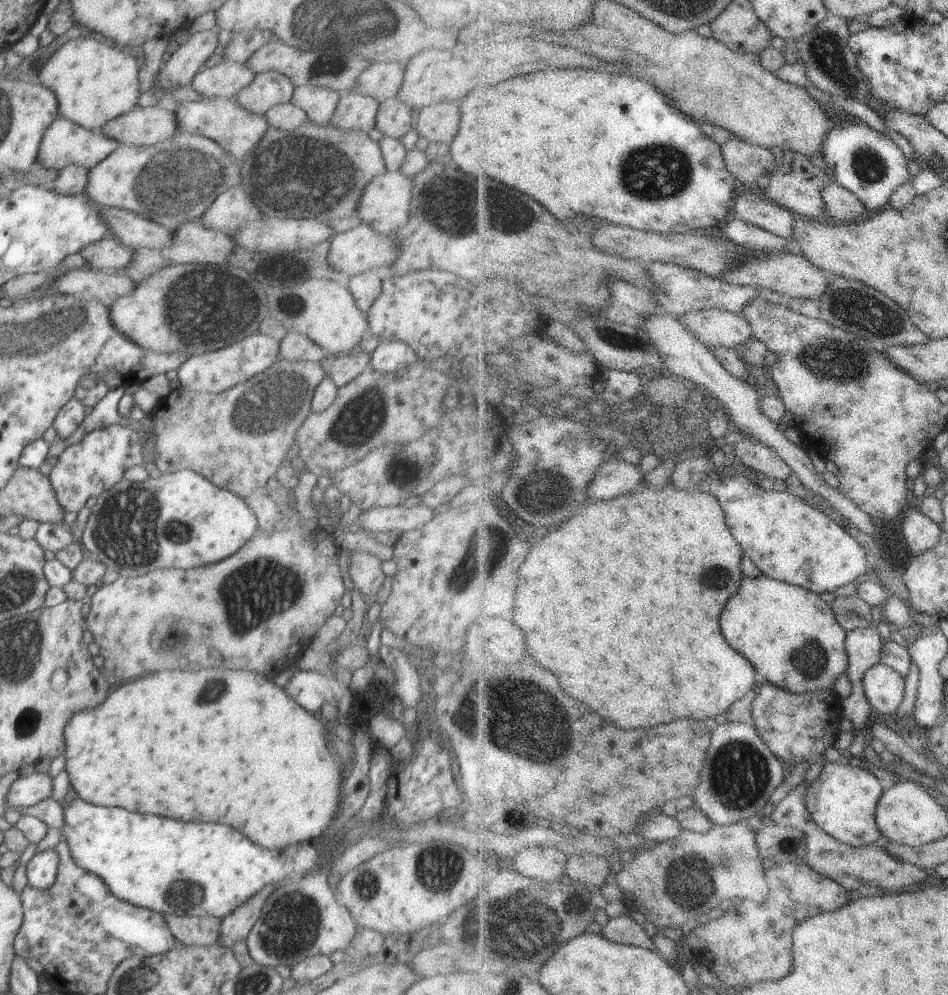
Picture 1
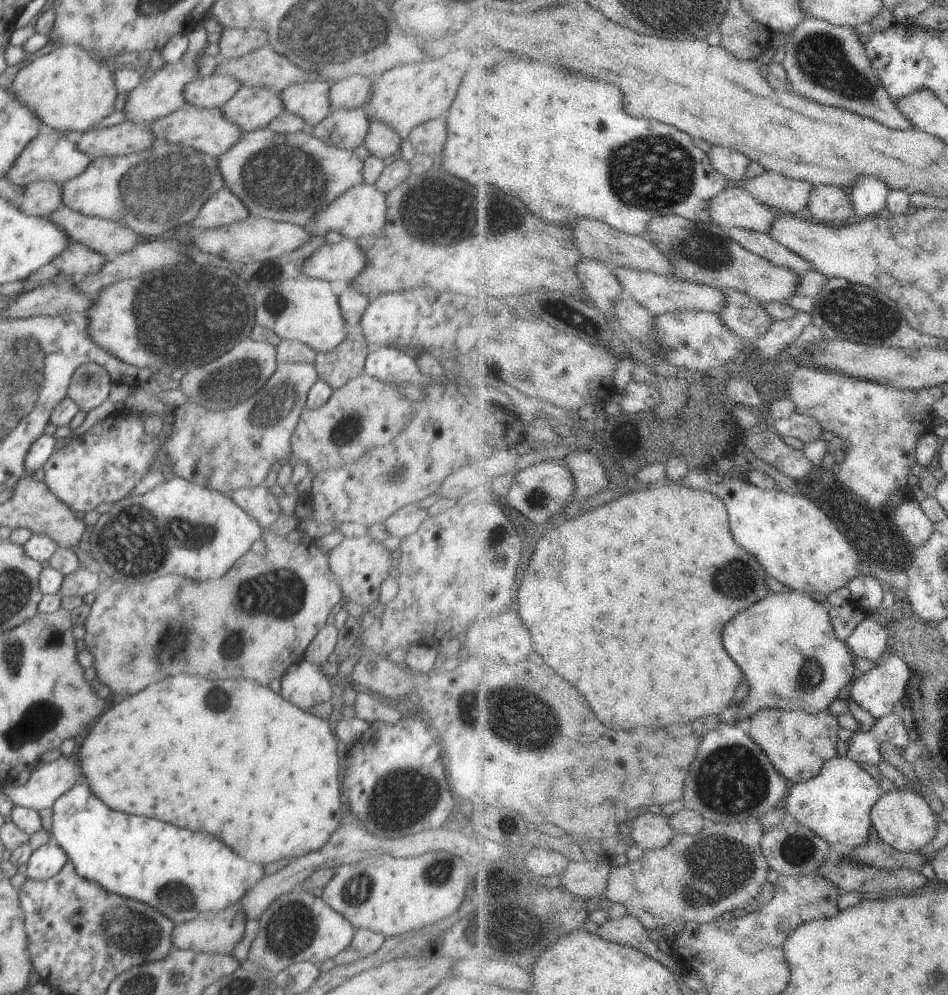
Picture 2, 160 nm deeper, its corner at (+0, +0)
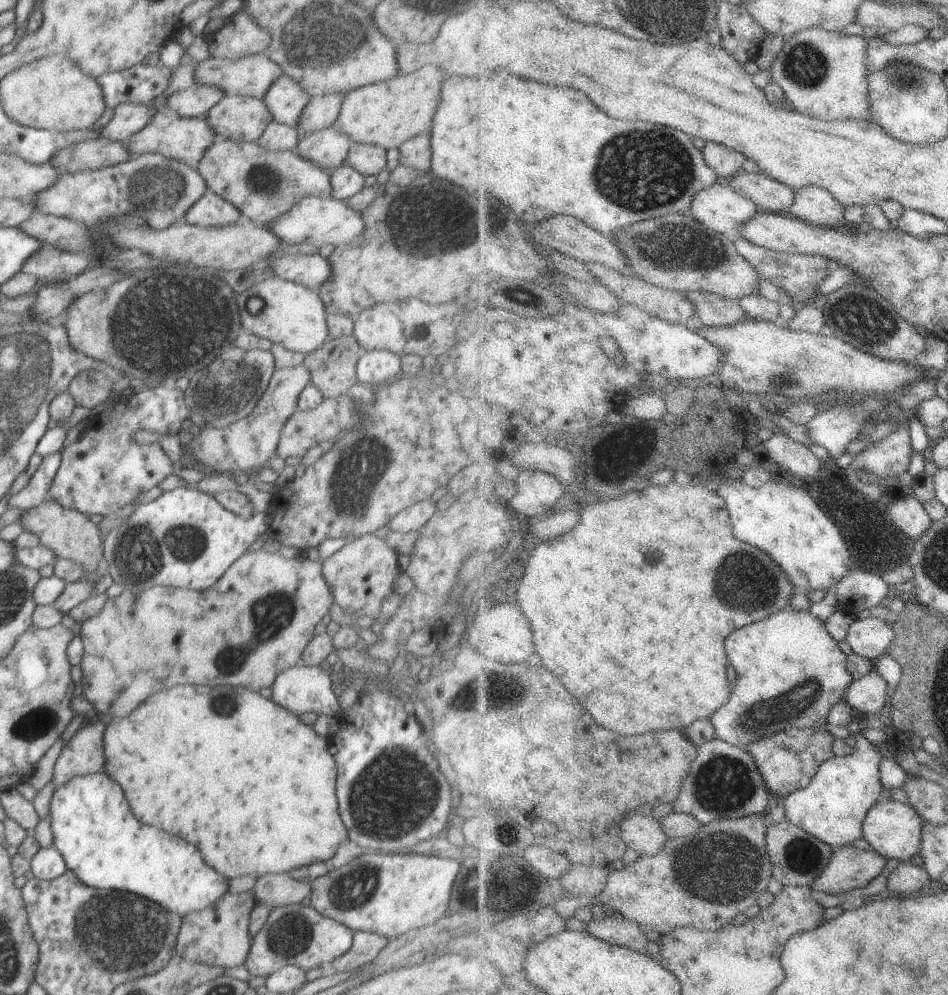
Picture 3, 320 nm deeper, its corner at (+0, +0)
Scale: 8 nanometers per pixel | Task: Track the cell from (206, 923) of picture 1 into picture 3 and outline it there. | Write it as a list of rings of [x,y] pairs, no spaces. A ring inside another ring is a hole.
[[[252,892],[226,893],[206,908],[188,913],[181,919],[175,954],[187,961],[226,969],[244,965],[252,946],[253,938],[248,933],[248,924],[255,904]]]

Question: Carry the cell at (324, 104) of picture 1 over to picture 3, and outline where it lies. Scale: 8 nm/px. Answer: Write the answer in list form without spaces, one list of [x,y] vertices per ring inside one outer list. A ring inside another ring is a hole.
[[[284,74],[271,82],[262,102],[270,111],[272,121],[296,128],[300,113],[310,98],[298,83]]]

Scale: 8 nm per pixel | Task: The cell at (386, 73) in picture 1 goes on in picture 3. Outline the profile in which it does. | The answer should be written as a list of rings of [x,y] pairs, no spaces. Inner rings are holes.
[[[344,94],[312,97],[302,109],[296,130],[301,136],[332,126],[339,115]]]

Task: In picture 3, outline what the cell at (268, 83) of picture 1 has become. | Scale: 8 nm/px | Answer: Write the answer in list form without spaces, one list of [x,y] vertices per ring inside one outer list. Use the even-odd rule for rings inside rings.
[[[247,96],[222,97],[204,118],[216,137],[236,143],[254,143],[273,118],[261,99]]]

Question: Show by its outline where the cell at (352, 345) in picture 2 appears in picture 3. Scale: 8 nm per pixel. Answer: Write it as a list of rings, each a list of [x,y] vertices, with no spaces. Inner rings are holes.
[[[344,336],[336,342],[326,342],[326,350],[334,348],[334,360],[322,360],[322,350],[316,350],[306,356],[304,364],[310,370],[311,380],[325,399],[344,395],[348,389],[357,384],[356,363],[358,361],[358,344],[352,336]]]

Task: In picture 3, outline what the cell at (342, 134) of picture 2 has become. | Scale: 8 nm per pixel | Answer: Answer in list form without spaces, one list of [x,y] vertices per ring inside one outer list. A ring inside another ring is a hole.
[[[335,126],[301,136],[295,147],[298,156],[329,173],[347,160],[352,140]]]

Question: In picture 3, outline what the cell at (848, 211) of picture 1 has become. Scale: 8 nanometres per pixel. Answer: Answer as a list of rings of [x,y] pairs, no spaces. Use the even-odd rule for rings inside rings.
[[[812,185],[797,191],[790,214],[810,224],[838,228],[845,222],[845,206],[824,187]]]

